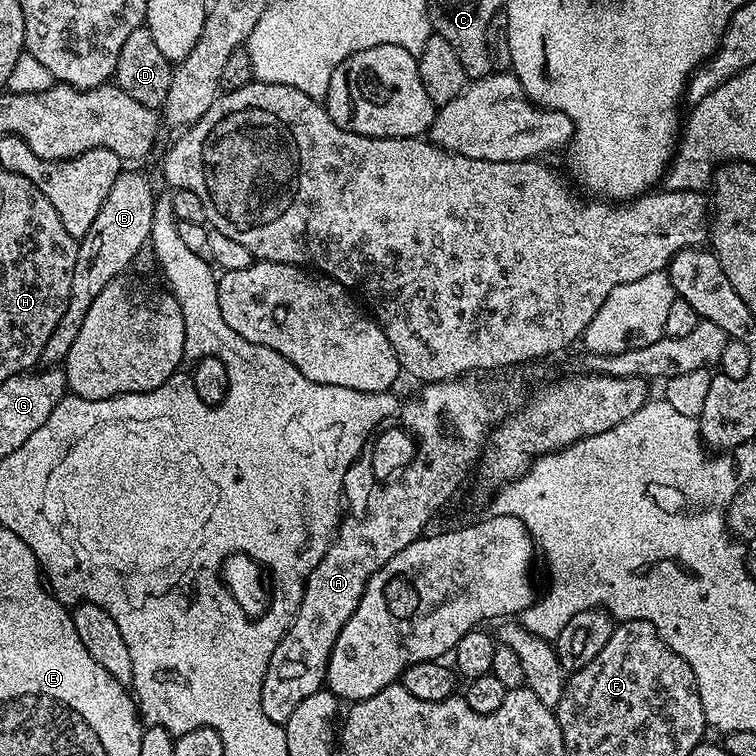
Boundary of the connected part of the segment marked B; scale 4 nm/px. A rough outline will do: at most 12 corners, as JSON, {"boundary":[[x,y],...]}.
{"boundary":[[121,171],[79,237],[72,297],[42,360],[63,361],[90,302],[133,267],[157,207]]}

